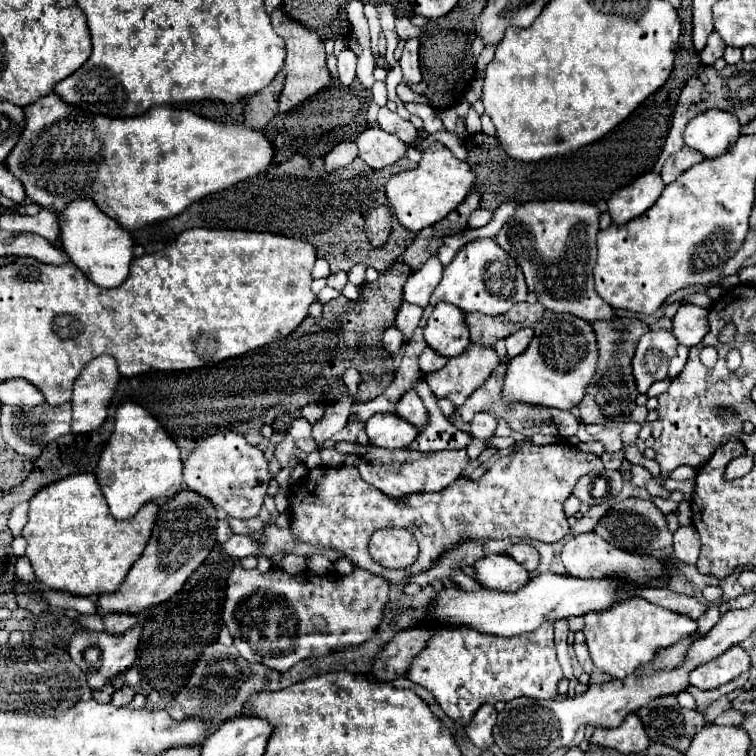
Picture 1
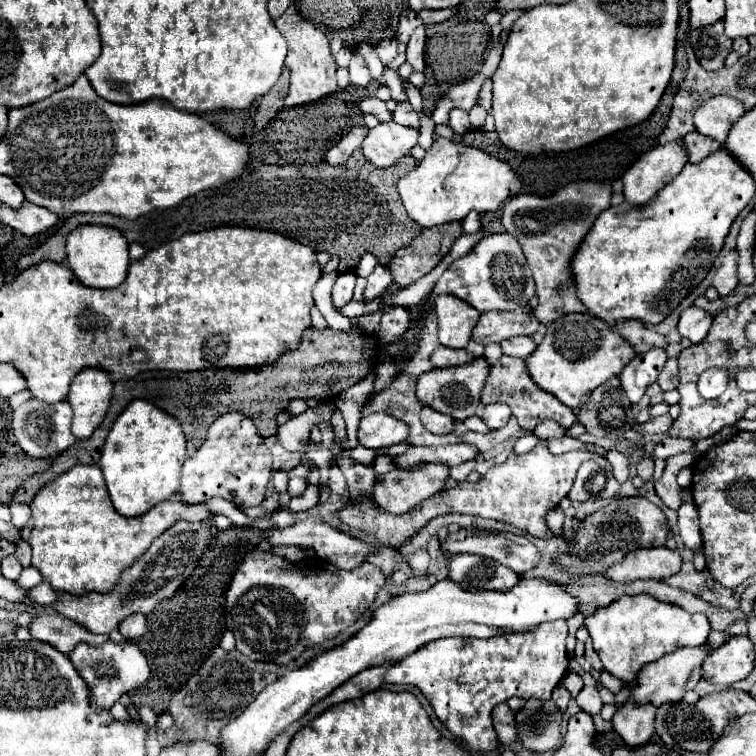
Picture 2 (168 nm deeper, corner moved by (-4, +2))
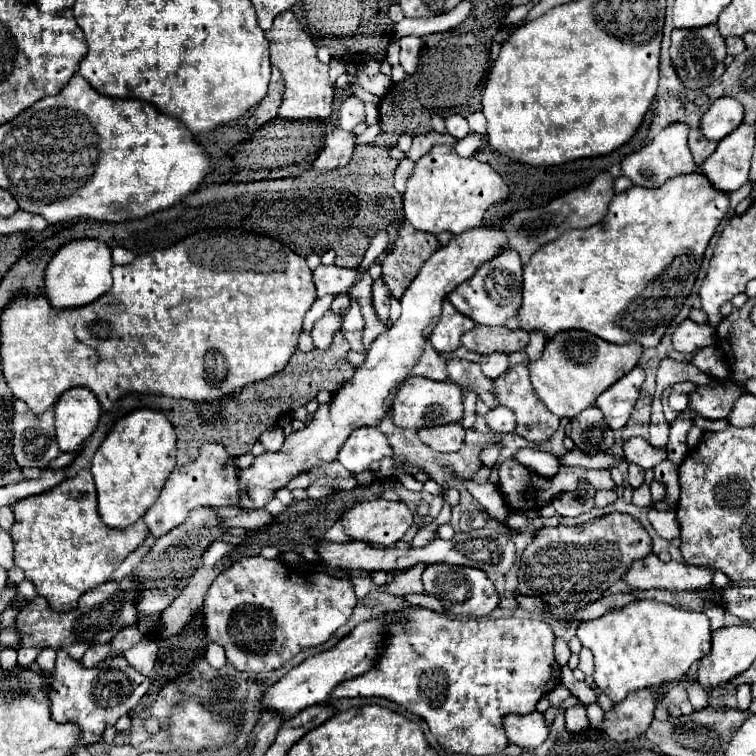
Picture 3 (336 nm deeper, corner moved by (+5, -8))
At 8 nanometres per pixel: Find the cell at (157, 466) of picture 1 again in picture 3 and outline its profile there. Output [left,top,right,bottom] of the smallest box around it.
[91,408,175,528]

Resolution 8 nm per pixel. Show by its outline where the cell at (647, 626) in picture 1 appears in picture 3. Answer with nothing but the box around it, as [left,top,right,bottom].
[577,600,711,702]

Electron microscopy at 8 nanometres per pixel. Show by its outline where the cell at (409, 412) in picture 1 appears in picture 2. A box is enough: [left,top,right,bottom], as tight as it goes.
[420,406,456,434]

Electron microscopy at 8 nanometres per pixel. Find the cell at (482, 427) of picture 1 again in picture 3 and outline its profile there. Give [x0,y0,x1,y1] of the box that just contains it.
[485,406,515,432]

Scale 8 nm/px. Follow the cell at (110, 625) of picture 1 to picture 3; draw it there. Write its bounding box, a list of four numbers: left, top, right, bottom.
[109,624,143,652]

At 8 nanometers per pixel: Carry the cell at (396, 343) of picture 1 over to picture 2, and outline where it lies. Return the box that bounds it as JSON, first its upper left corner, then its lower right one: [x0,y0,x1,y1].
[378,306,410,342]

